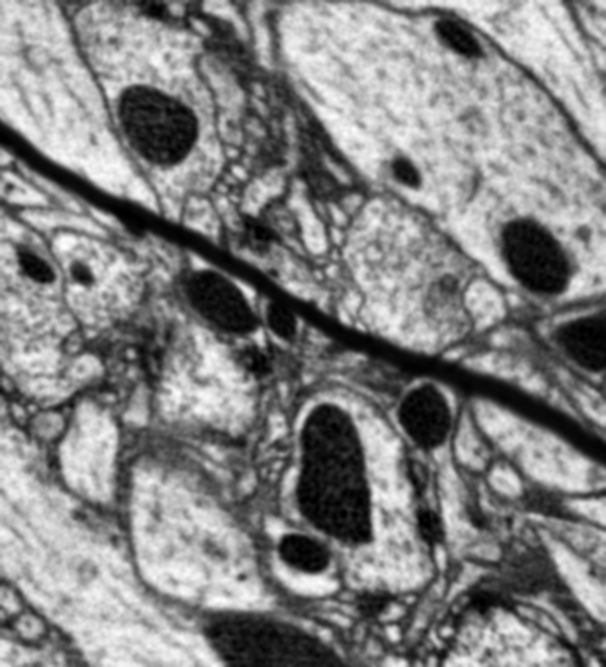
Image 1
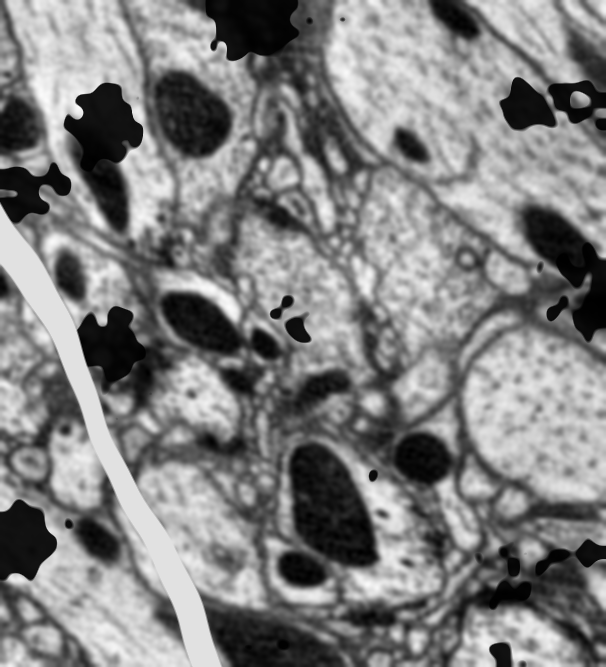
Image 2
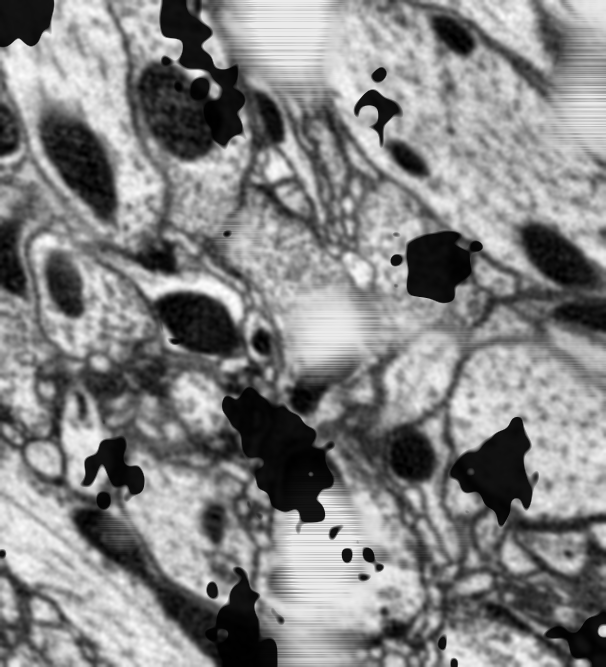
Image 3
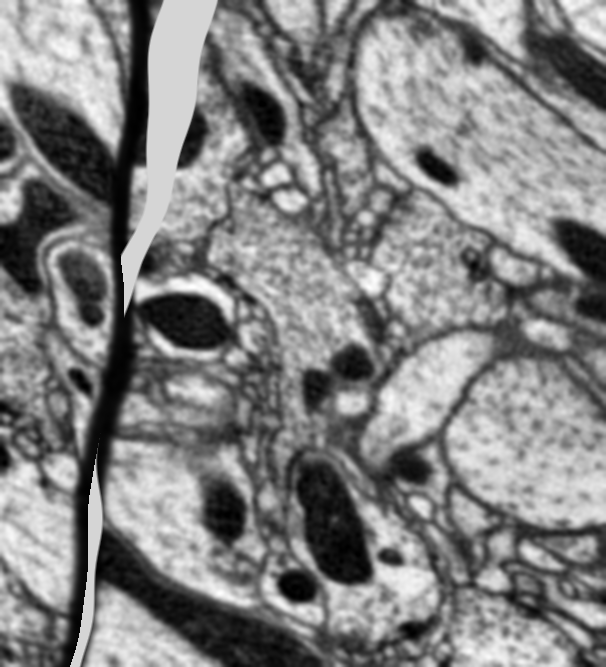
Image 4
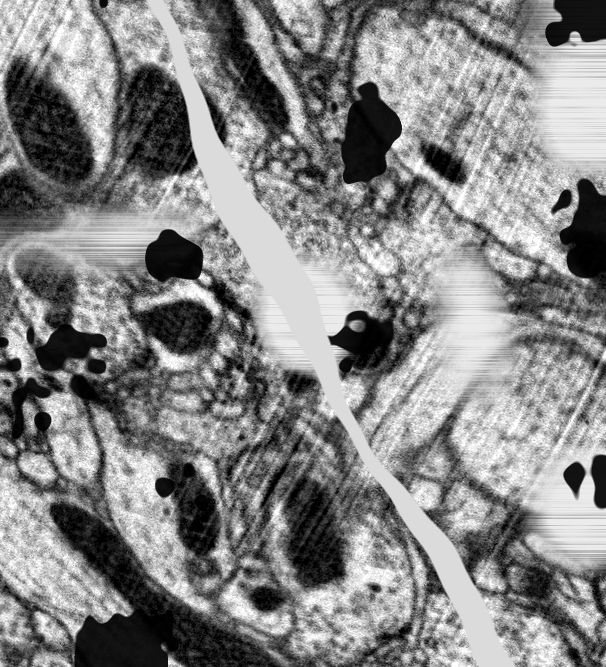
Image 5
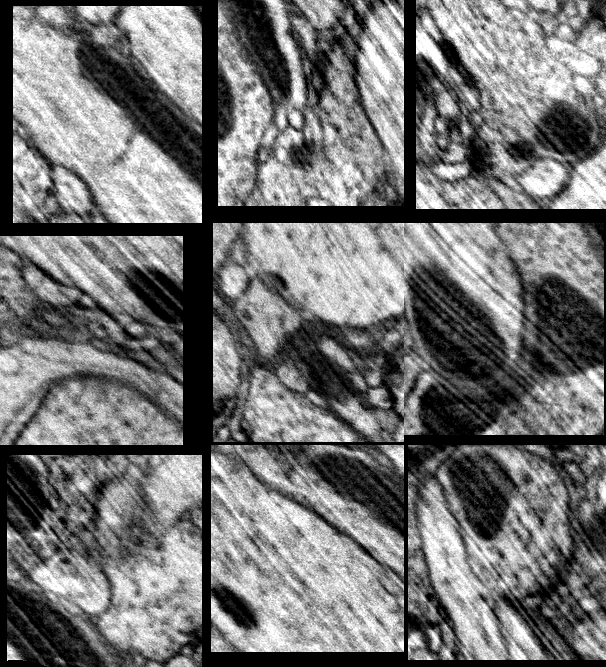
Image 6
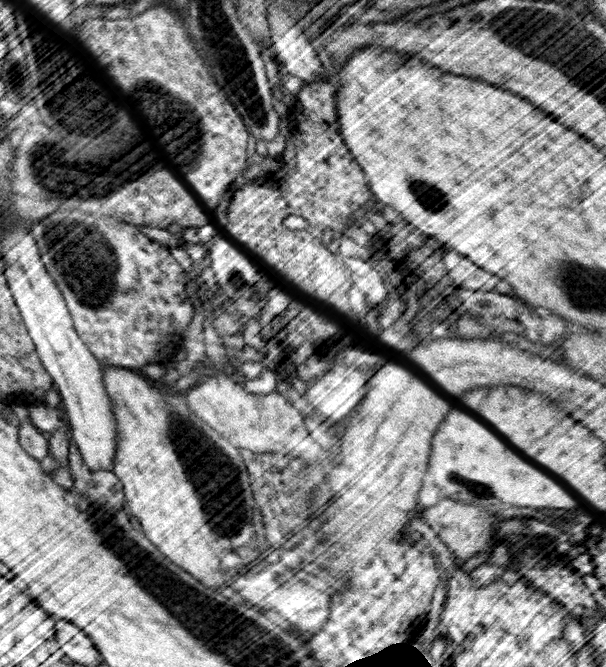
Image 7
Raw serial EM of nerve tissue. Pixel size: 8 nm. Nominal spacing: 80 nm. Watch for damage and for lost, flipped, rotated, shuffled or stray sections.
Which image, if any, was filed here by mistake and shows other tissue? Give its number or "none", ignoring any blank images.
none

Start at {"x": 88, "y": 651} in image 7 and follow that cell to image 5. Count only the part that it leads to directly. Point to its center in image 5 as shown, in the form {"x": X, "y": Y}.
{"x": 53, "y": 636}

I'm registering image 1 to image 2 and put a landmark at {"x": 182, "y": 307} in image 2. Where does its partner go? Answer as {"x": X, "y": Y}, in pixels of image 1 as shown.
{"x": 196, "y": 283}

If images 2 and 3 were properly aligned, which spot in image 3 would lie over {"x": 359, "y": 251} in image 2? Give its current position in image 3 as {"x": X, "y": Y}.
{"x": 352, "y": 247}

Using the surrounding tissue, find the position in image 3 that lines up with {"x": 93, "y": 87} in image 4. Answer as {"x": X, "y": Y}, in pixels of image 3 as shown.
{"x": 99, "y": 81}

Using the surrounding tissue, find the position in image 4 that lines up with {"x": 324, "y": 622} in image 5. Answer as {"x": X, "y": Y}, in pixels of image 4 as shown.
{"x": 350, "y": 615}

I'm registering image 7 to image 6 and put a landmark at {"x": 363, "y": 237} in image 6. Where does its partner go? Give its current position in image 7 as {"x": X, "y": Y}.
{"x": 551, "y": 459}

